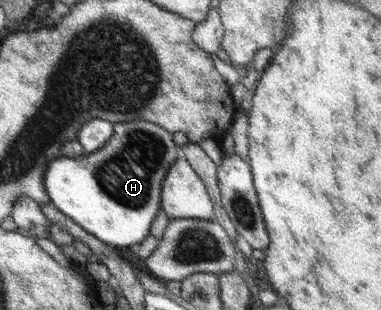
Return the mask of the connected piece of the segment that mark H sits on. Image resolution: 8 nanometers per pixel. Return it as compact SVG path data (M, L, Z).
M131 120L114 123L112 135L102 149L90 153L88 156L80 156L79 158L60 156L59 158L47 162L45 164L46 170L44 170L44 178L42 179L44 192L46 193L46 197L50 199L50 204L58 209L60 213L70 218L74 224L83 228L88 234L95 236L100 242L103 242L107 246L132 246L132 248L135 248L149 234L152 219L158 210L160 184L164 176L166 176L168 168L175 162L175 155L178 152L179 148L175 147L174 142L172 142L171 134L166 132L163 128L160 128L157 124L152 124L145 120Z

